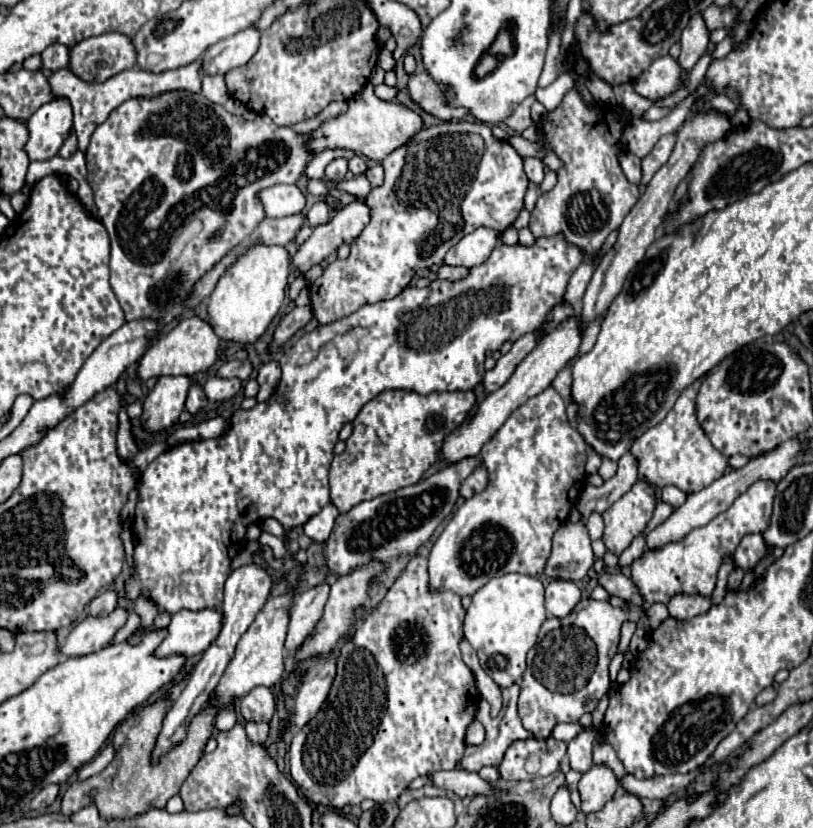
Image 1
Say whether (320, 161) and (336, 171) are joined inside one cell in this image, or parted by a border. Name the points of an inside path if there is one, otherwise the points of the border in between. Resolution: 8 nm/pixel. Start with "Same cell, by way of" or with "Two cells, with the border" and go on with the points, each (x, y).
Two cells, with the border (327, 179), (325, 171), (328, 167), (328, 164), (330, 164), (332, 160), (335, 160), (339, 157), (349, 159)

